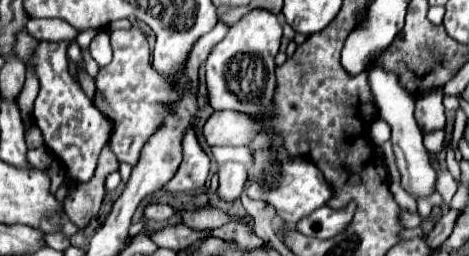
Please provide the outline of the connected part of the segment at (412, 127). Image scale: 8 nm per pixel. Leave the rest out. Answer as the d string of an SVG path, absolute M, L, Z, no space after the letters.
M370 62L366 70L370 74L370 88L374 92L380 118L384 118L392 126L392 148L394 148L394 158L400 172L402 188L410 192L414 198L432 196L436 192L436 170L432 168L432 158L422 144L422 132L414 120L414 98L408 96L404 88L400 88L398 78L394 74L388 74L382 68L376 68L374 62Z

